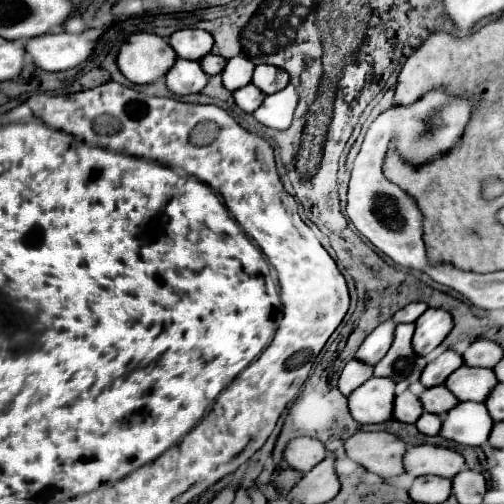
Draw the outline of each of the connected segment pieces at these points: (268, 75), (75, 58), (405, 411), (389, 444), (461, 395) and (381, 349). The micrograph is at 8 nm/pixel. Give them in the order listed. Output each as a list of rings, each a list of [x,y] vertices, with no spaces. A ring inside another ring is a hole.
[[[257,65],[253,73],[253,85],[259,87],[265,95],[281,91],[289,83],[289,75],[283,69],[271,65]]]
[[[93,29],[83,33],[57,33],[57,35],[39,35],[27,41],[25,51],[31,55],[33,65],[43,71],[65,71],[81,65],[95,47],[97,35]]]
[[[403,391],[401,395],[395,397],[395,401],[393,401],[393,417],[397,421],[415,423],[421,417],[421,413],[423,413],[421,403],[419,403],[417,395],[413,395],[411,391]]]
[[[361,431],[347,437],[343,441],[343,447],[349,459],[383,479],[391,479],[405,473],[401,457],[407,449],[407,443],[403,443],[391,433]]]
[[[461,365],[457,371],[453,371],[447,381],[447,389],[455,393],[459,401],[485,401],[489,395],[489,389],[497,385],[497,377],[491,369],[485,367],[469,367]]]
[[[387,319],[383,321],[381,325],[377,325],[367,337],[365,341],[361,343],[361,347],[357,349],[355,357],[359,361],[365,361],[369,365],[375,365],[387,351],[389,351],[389,345],[393,341],[393,331],[395,331],[395,321],[393,319]]]

